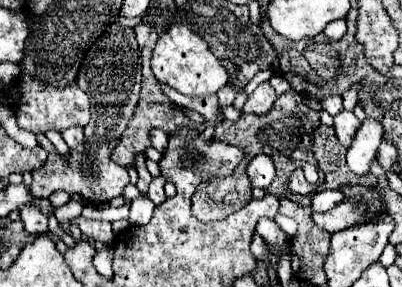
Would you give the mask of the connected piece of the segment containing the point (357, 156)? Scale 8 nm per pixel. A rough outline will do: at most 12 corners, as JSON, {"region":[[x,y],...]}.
{"region":[[378,120],[360,122],[348,166],[364,176],[384,138]]}

